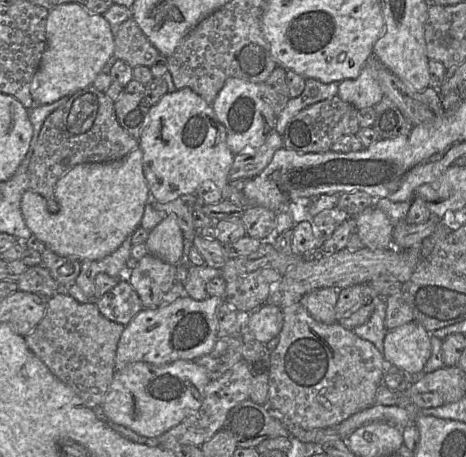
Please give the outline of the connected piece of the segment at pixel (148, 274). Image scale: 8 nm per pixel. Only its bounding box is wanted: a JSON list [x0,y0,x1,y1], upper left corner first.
[124,253,177,308]

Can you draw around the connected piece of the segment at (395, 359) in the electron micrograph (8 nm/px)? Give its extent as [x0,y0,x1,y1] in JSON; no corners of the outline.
[383,321,431,374]

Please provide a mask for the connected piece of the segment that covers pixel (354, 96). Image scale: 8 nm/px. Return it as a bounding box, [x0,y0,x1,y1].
[337,64,384,110]

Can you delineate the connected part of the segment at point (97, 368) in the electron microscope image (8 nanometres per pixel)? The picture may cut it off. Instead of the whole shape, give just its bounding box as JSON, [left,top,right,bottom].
[24,290,124,409]

